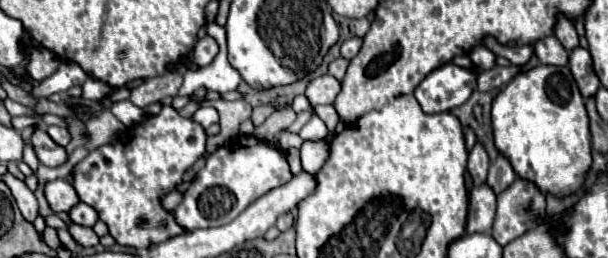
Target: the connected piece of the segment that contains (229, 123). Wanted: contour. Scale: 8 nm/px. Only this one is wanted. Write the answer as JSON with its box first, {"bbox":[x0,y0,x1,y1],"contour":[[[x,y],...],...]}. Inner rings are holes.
{"bbox":[201,100,253,147],"contour":[[[205,100],[201,105],[211,105],[219,111],[221,131],[219,131],[219,135],[211,137],[213,143],[215,143],[215,147],[231,143],[239,135],[239,125],[245,119],[249,119],[251,111],[253,111],[253,107],[244,100]]]}

